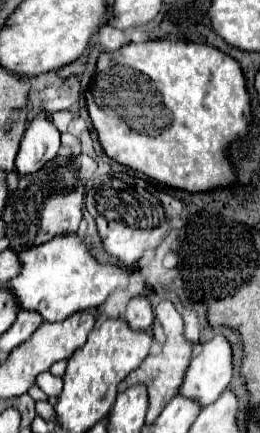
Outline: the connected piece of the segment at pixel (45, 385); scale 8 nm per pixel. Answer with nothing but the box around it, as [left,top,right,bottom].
[37,372,63,398]

